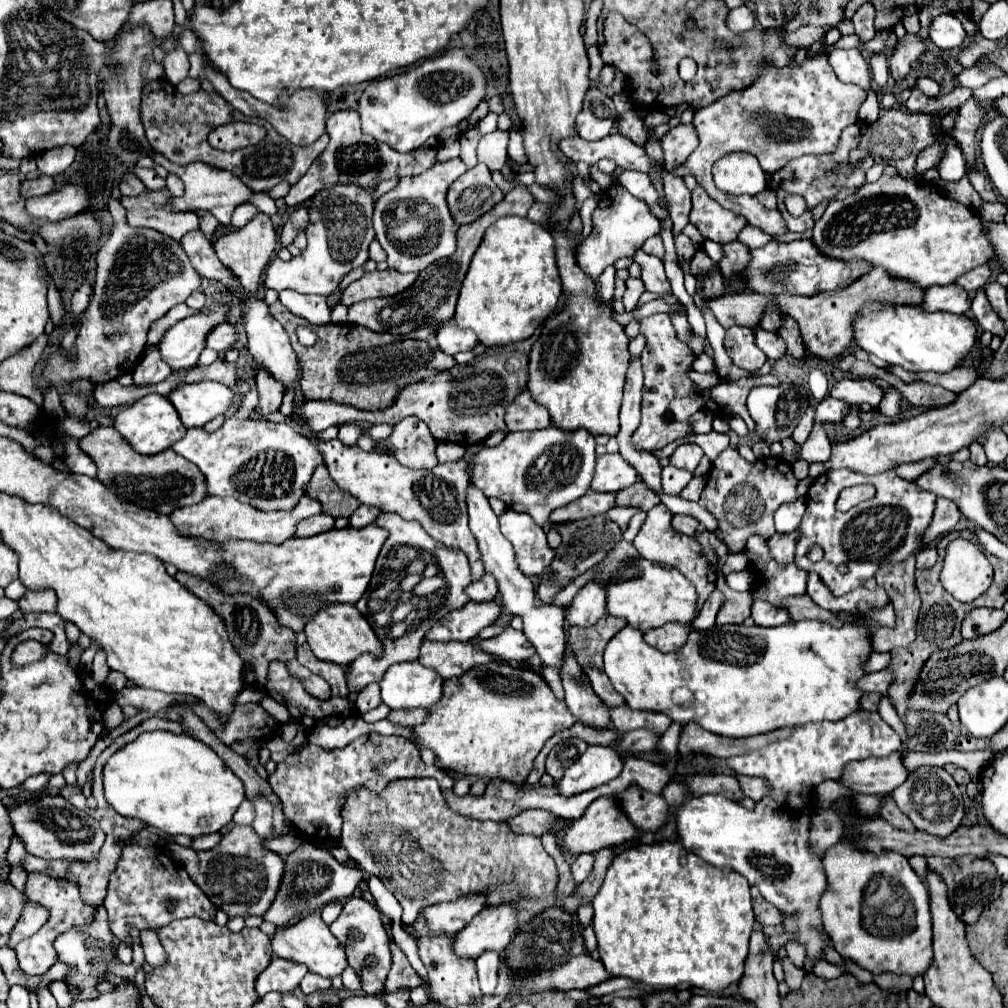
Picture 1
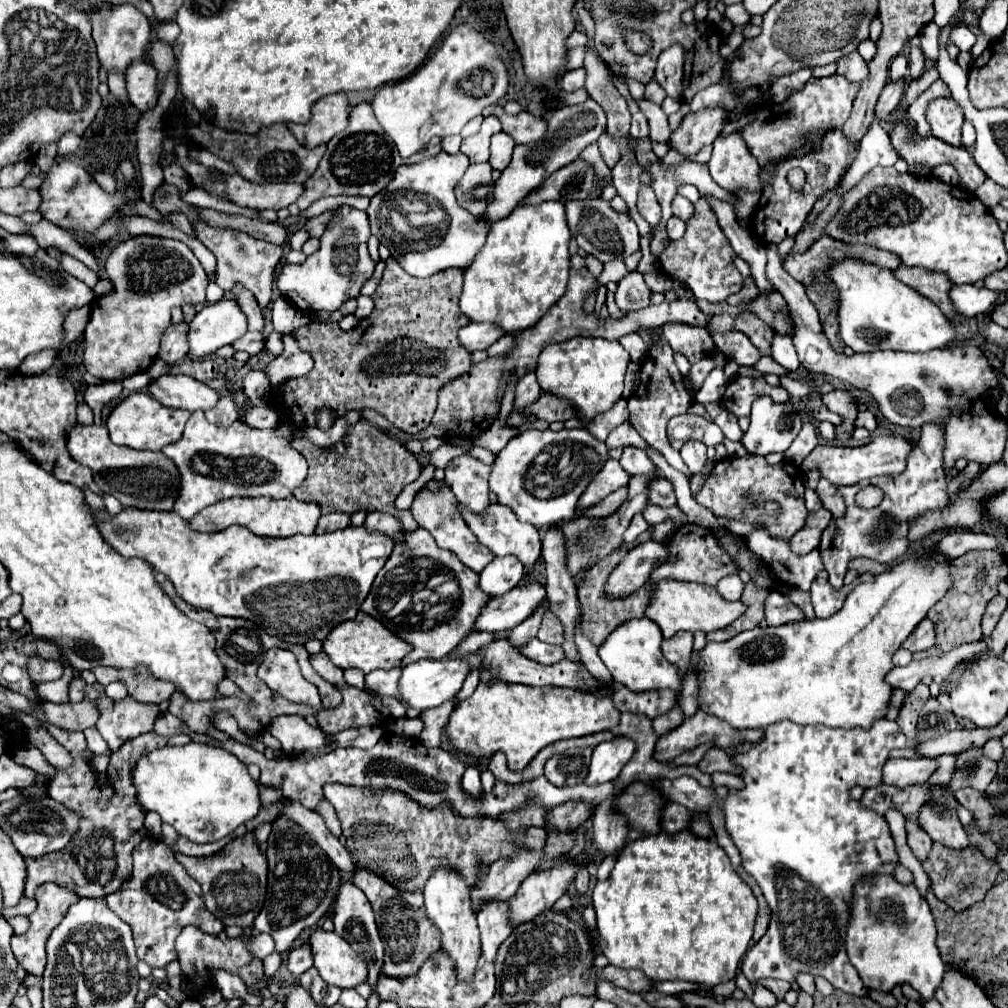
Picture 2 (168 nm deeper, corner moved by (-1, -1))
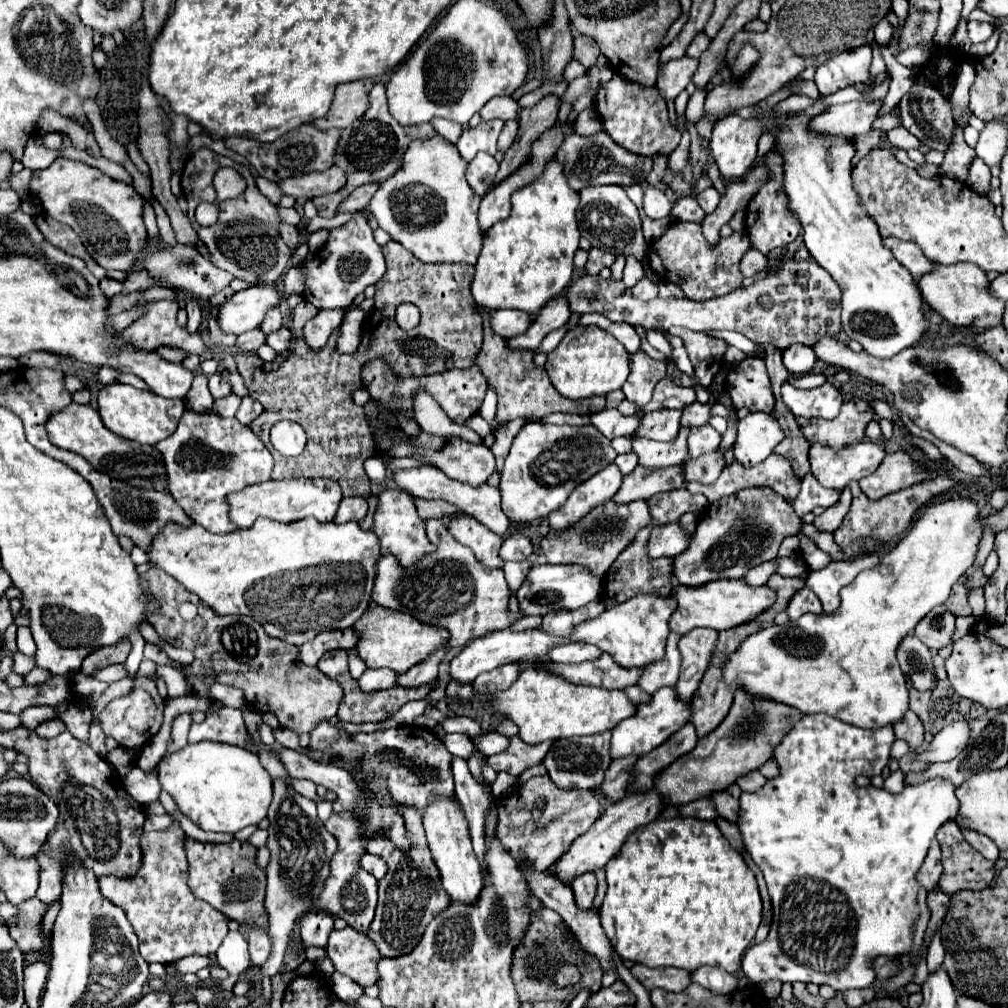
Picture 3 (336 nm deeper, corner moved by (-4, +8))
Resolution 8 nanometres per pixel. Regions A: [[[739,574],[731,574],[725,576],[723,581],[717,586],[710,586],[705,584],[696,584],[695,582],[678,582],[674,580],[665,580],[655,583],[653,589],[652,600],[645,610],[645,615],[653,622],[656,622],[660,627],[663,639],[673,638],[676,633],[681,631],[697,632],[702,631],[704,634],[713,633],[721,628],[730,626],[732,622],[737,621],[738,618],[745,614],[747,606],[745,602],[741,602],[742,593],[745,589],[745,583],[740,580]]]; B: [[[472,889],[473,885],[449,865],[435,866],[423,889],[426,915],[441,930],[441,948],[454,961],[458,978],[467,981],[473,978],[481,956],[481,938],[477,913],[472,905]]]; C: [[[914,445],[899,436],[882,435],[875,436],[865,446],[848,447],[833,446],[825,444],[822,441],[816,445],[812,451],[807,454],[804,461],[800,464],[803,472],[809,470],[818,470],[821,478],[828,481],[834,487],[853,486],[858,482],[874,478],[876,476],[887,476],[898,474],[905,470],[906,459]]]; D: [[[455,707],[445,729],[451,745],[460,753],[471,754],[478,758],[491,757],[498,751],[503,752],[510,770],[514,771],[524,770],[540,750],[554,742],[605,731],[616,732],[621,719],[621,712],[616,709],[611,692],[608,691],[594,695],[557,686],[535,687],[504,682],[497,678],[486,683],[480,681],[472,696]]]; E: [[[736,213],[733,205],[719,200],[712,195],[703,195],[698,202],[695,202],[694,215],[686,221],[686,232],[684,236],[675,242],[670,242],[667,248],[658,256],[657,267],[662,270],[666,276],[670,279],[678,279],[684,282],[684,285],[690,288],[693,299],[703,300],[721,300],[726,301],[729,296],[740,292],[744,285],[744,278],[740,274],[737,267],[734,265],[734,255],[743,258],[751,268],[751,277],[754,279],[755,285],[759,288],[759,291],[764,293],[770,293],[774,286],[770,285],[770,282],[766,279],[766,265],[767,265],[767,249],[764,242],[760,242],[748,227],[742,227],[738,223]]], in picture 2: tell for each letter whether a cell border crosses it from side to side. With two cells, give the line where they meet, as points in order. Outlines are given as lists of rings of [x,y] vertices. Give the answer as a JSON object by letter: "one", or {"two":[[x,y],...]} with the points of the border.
{"A":{"two":[[714,587],[726,599],[740,600]]},"B":"one","C":"one","D":"one","E":{"two":[[702,196],[702,199],[713,213],[723,235],[735,253]]}}

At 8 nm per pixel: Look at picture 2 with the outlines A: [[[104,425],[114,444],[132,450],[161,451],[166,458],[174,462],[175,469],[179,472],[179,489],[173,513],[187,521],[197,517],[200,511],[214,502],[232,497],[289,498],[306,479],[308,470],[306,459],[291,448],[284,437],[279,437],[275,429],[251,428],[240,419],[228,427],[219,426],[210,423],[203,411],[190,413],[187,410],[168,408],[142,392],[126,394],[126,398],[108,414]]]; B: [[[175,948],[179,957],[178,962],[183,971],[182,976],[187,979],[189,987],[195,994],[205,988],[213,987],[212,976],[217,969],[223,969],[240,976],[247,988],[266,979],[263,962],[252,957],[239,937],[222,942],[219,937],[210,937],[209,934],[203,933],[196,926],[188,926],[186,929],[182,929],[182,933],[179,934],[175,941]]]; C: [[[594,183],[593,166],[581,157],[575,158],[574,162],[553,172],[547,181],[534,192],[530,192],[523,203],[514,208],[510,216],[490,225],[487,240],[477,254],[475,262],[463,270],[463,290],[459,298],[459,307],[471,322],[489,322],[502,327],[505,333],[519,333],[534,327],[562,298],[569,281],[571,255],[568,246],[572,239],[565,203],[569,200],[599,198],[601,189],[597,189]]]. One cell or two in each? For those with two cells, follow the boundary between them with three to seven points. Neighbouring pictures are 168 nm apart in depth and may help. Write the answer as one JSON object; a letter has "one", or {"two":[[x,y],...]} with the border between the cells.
{"A":{"two":[[191,413],[185,421],[181,436],[160,450]]},"B":"one","C":{"two":[[523,203],[537,204],[550,199],[559,200],[564,203]]}}

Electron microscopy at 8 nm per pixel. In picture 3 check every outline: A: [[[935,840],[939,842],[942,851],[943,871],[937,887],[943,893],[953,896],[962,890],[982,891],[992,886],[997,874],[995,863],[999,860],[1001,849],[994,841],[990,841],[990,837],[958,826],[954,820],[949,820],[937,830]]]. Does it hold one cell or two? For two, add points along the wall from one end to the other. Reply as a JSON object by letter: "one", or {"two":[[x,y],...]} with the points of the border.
{"A":{"two":[[960,826],[961,835],[978,852],[990,860],[996,861]]}}

